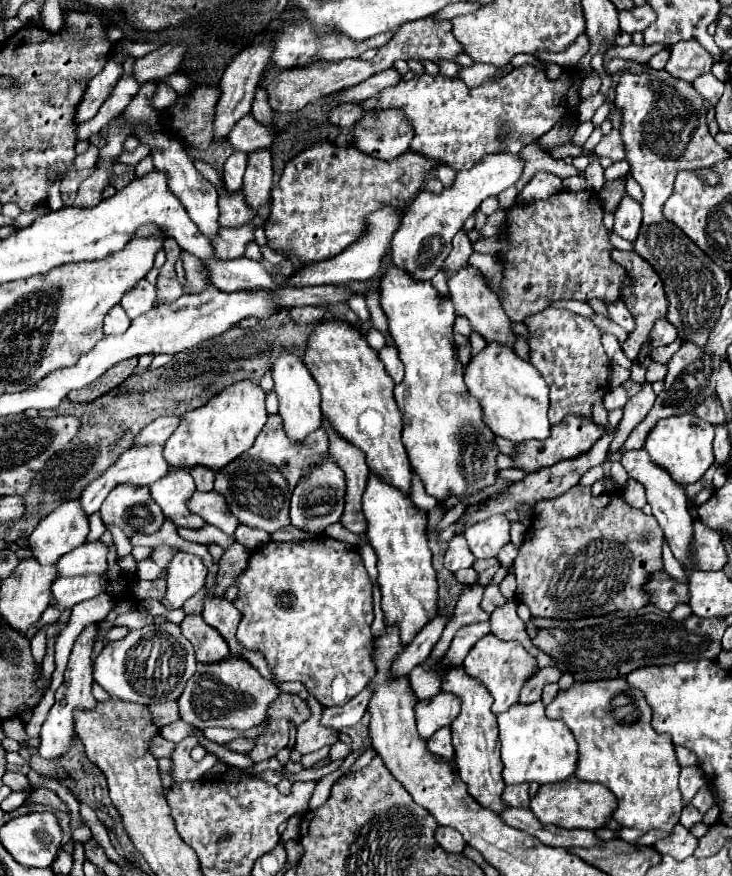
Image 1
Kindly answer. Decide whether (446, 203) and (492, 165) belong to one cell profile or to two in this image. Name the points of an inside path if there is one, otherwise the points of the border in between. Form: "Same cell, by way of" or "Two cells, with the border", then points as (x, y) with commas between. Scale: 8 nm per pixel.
Same cell, by way of (472, 193)

